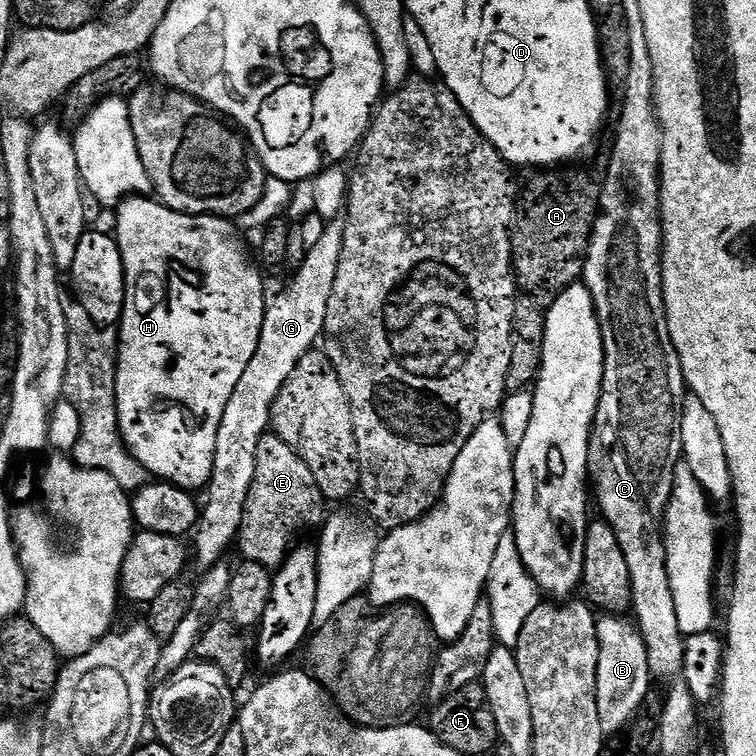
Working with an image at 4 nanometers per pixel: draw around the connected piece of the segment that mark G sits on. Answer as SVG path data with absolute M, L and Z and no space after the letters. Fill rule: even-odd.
M329 223L318 246L307 249L305 260L295 269L296 277L289 282L288 289L273 304L271 301L267 305L258 350L254 350L254 358L250 358L246 374L242 374L238 386L234 386L234 394L230 394L230 402L218 430L214 470L206 485L208 501L203 501L200 519L194 529L194 564L201 570L216 567L237 543L246 502L250 498L250 486L254 482L258 442L269 431L272 407L290 374L294 374L294 366L298 366L298 362L302 362L305 354L313 351L324 336L326 306L330 306L330 294L334 290L343 246L344 224Z

